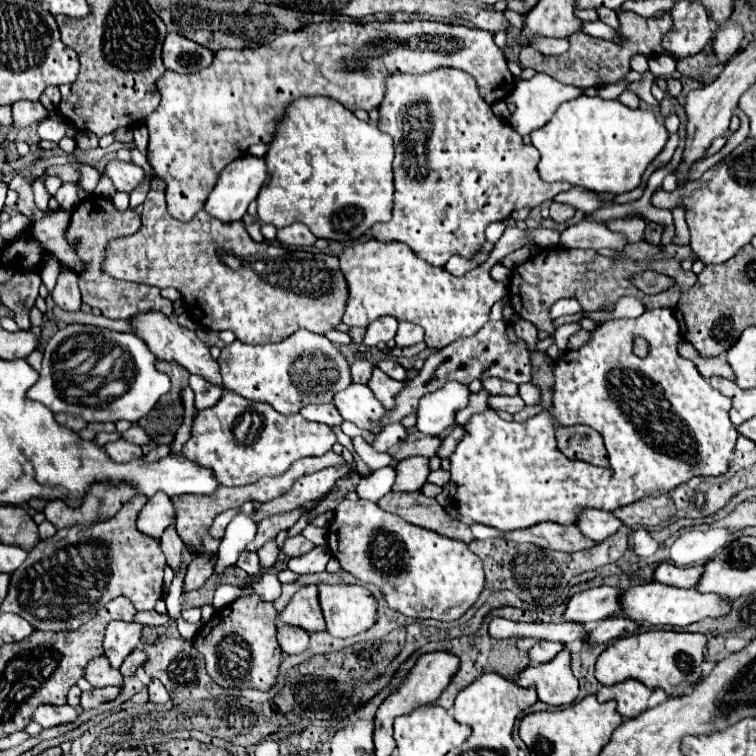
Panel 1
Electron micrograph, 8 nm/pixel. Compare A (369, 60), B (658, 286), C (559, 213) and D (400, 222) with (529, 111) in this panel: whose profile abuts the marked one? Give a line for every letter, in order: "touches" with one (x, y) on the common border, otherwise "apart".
A: touches (510, 91)
B: apart
C: apart
D: touches (514, 129)

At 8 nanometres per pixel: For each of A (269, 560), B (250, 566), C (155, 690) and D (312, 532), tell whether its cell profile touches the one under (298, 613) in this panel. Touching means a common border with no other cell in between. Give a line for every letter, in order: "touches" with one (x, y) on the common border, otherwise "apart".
A: apart
B: apart
C: apart
D: apart

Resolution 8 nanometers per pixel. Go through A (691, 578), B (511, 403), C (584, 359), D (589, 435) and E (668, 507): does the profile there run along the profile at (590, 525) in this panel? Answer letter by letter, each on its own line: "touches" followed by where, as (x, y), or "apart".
A: apart
B: apart
C: touches (590, 508)
D: apart
E: touches (616, 517)

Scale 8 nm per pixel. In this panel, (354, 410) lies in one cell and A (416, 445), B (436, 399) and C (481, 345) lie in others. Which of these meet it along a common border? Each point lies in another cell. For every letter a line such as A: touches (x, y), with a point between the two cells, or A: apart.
A: apart
B: apart
C: touches (381, 416)

